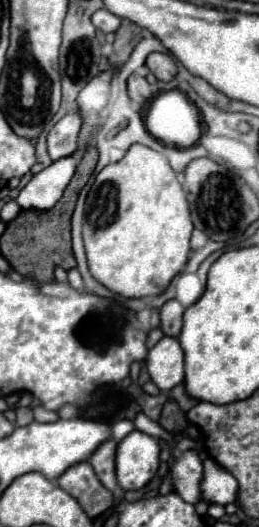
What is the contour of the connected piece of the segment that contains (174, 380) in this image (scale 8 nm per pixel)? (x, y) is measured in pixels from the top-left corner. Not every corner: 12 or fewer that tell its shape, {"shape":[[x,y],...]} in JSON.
{"shape":[[163,337],[147,353],[151,381],[169,391],[183,381],[183,349]]}

